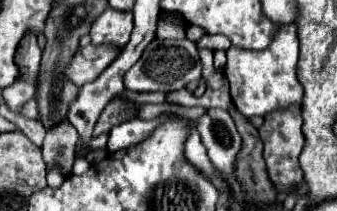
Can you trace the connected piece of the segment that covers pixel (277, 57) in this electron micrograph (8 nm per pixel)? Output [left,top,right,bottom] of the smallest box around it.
[224,24,304,118]

